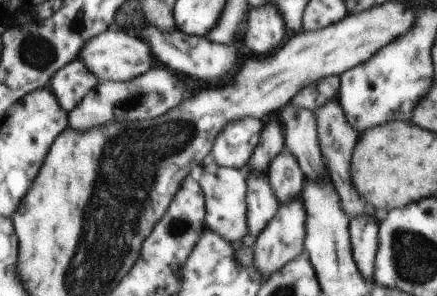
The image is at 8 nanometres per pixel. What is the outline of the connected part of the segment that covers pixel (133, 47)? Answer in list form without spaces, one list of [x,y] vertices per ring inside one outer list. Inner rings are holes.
[[[111,26],[106,32],[95,36],[92,40],[87,40],[85,46],[81,48],[77,60],[81,60],[81,64],[85,64],[85,67],[93,76],[95,76],[100,83],[106,81],[127,81],[145,74],[147,70],[151,70],[155,66],[159,65],[156,58],[153,58],[154,52],[150,48],[150,45],[143,42],[143,39],[135,38],[127,32],[123,32],[121,29],[116,29]]]

